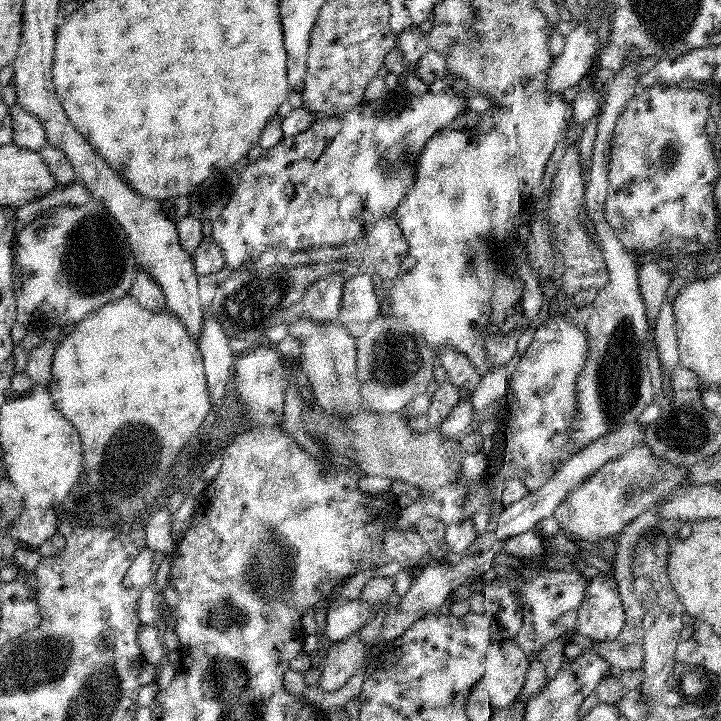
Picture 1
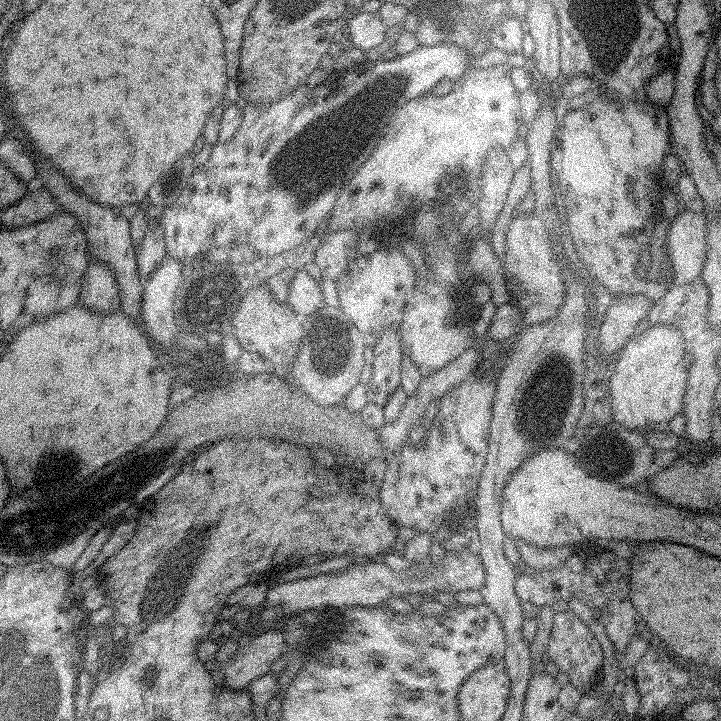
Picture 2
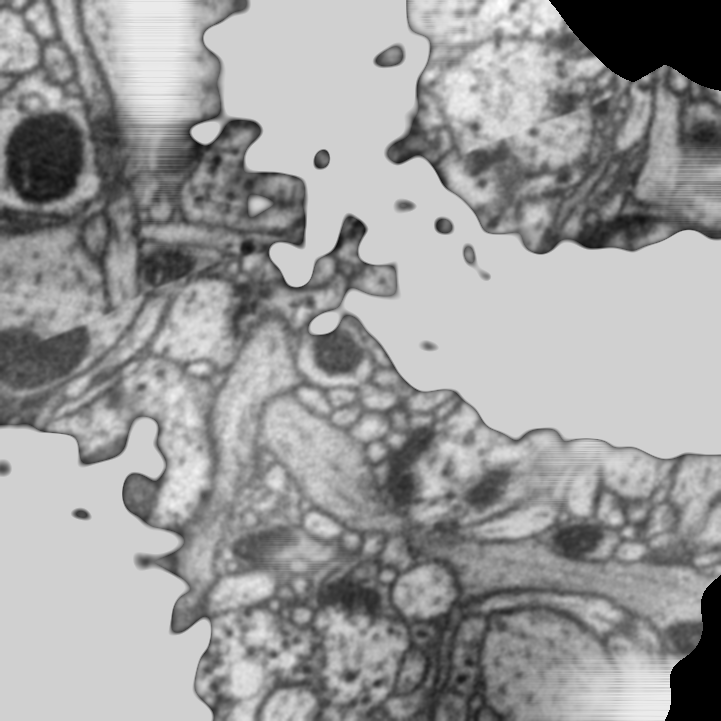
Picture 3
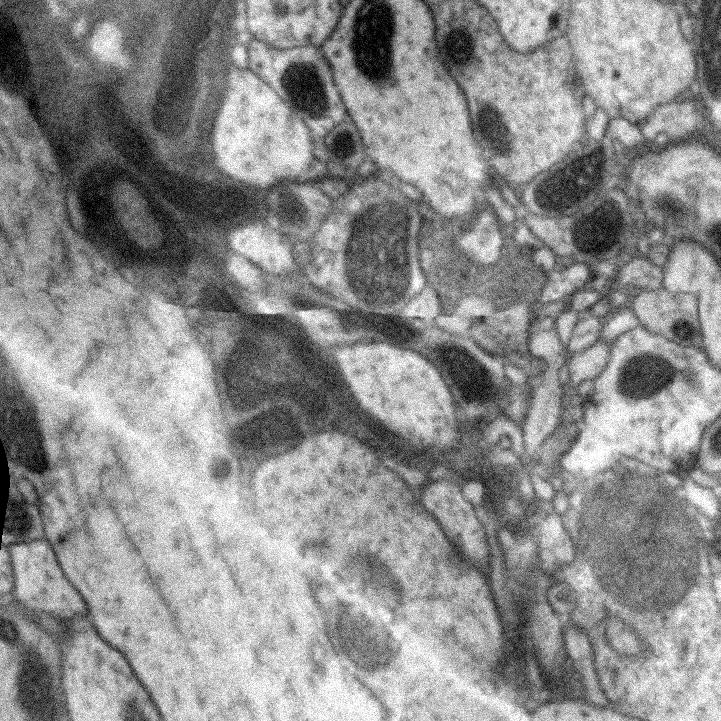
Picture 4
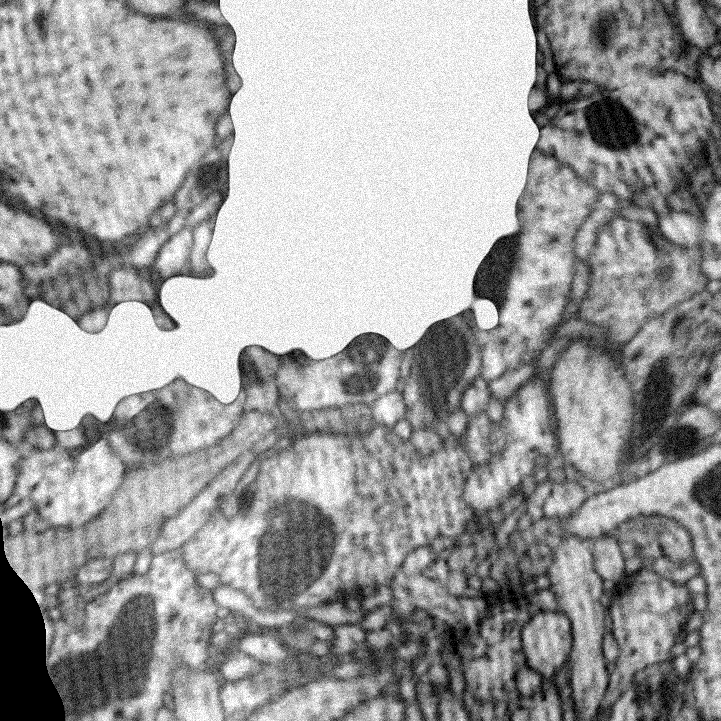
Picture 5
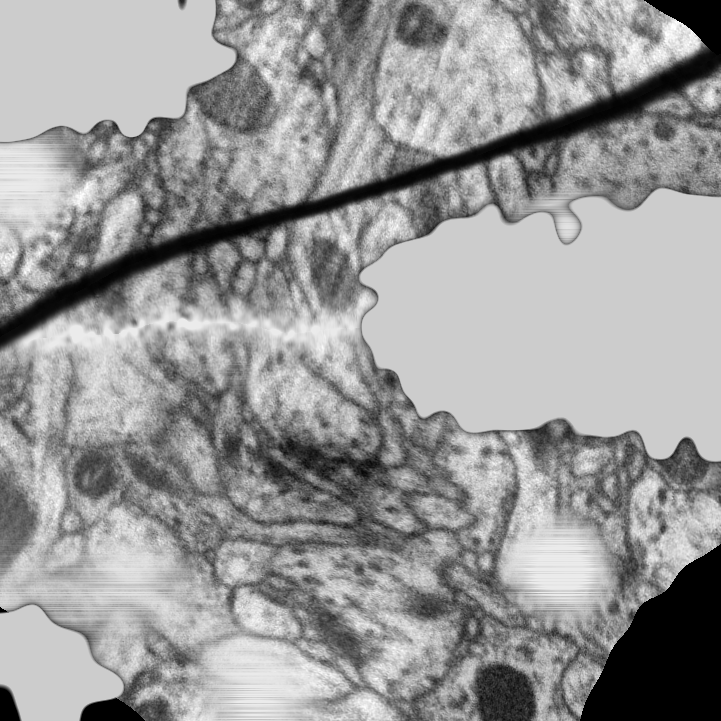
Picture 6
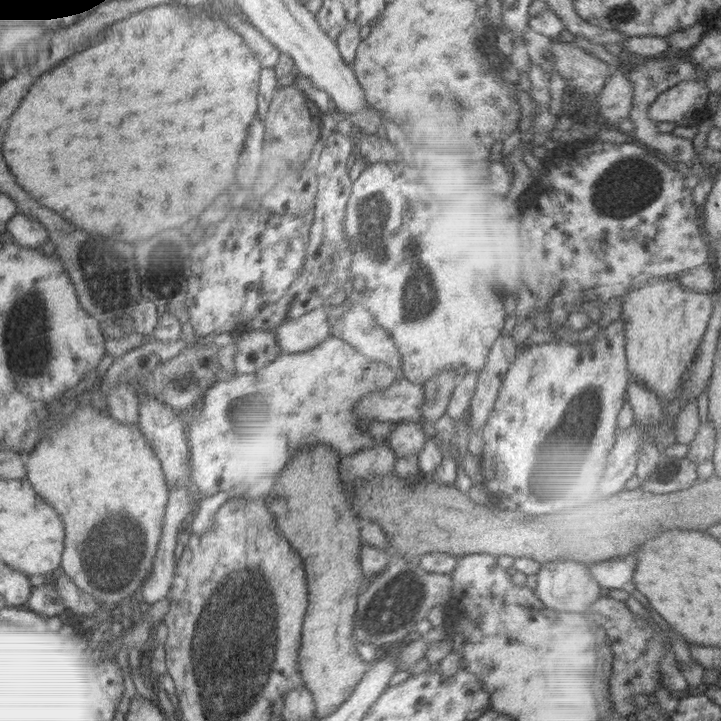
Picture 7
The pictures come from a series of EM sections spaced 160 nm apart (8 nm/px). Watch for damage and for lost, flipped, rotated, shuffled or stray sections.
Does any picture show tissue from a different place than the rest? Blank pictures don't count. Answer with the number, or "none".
4

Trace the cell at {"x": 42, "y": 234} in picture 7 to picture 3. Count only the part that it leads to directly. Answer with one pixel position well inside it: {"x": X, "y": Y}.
{"x": 57, "y": 60}

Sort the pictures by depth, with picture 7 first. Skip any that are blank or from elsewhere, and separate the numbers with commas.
7, 3, 1, 2, 6, 5

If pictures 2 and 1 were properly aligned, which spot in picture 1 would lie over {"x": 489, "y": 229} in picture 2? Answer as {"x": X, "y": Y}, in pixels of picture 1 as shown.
{"x": 538, "y": 228}

